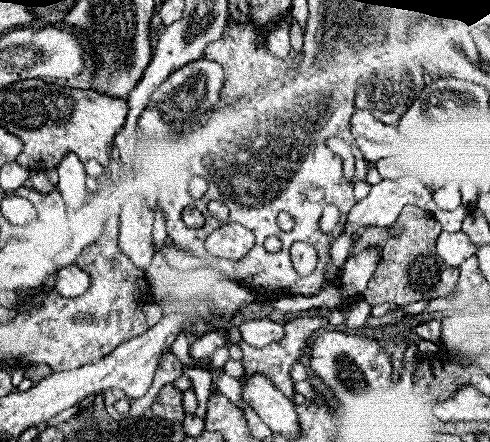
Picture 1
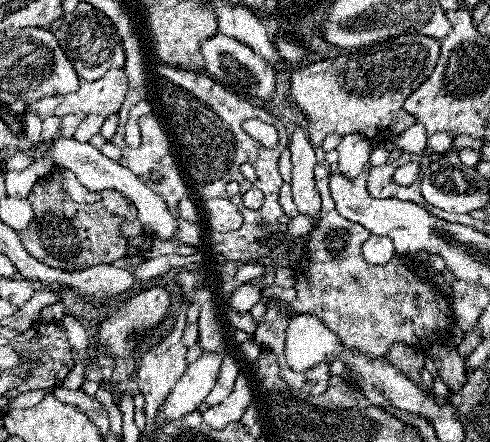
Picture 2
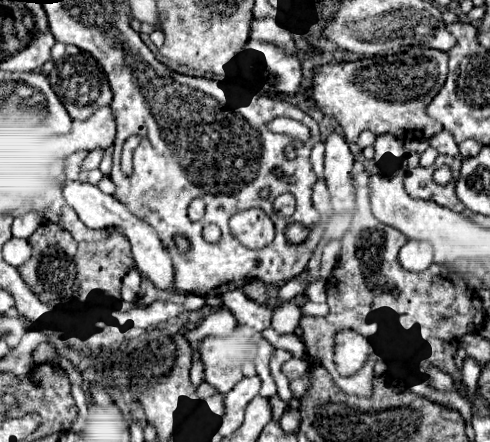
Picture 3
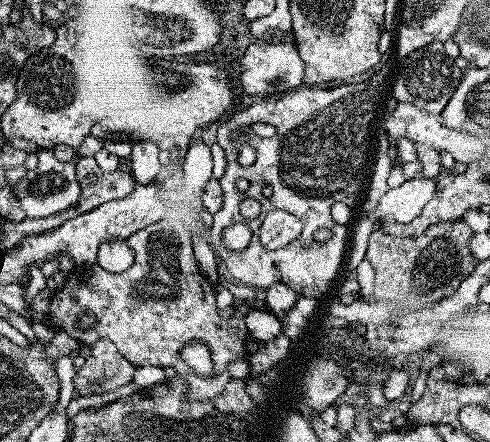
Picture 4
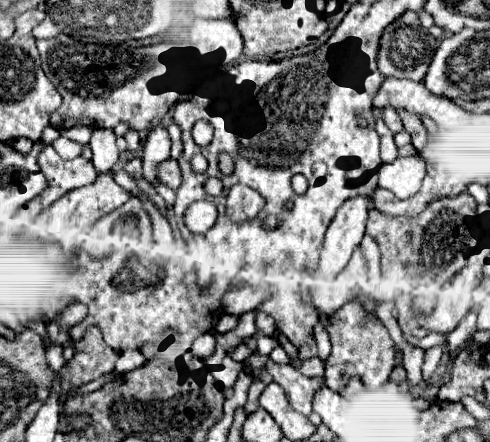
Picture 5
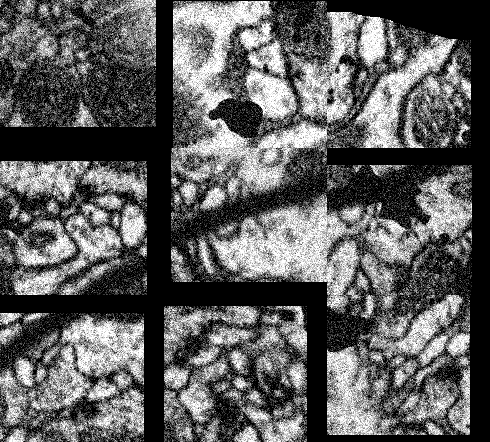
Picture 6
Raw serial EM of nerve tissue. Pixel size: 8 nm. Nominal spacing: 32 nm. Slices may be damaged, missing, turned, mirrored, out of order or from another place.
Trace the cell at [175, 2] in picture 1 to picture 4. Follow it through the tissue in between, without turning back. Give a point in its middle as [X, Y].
[258, 7]

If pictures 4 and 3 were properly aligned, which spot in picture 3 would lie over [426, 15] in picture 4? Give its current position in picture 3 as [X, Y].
[83, 19]

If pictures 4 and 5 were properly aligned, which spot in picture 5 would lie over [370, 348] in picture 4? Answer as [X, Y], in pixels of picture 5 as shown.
[404, 328]

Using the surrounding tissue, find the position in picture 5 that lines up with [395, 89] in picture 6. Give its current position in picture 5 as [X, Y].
[370, 21]

